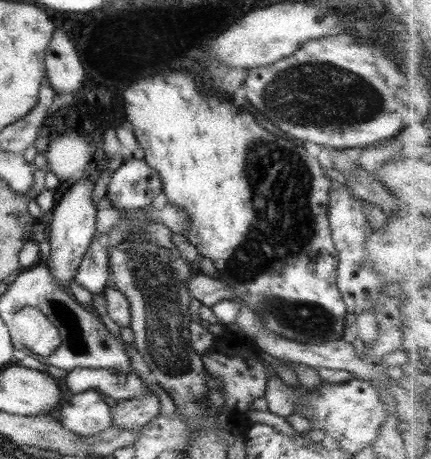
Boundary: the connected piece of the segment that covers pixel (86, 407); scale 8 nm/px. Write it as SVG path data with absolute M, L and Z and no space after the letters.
M85 394L72 403L60 403L55 417L60 425L82 437L92 437L112 426L111 407L94 395Z

